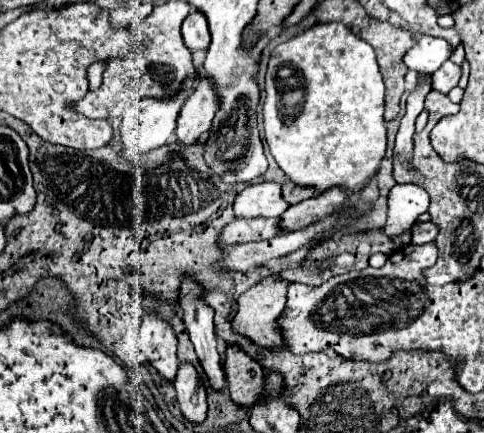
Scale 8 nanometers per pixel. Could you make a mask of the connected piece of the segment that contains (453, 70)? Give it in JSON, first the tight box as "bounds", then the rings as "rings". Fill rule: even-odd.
{"bounds":[431,62,461,94],"rings":[[[445,62],[445,64],[433,74],[431,88],[437,90],[437,92],[443,92],[443,94],[449,94],[449,90],[459,84],[459,78],[461,78],[461,68],[459,68],[457,64],[453,64],[453,62]]]}

